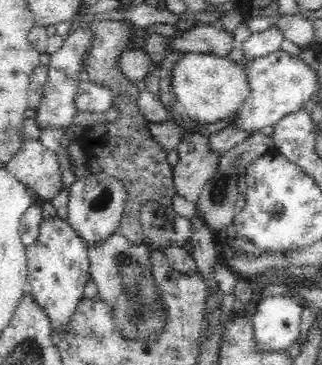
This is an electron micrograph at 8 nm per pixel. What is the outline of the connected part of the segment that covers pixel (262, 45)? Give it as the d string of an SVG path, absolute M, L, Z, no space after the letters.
M270 27L264 32L253 32L244 42L234 50L232 58L243 65L250 59L260 58L280 50L280 44L284 42L284 35L280 27Z

